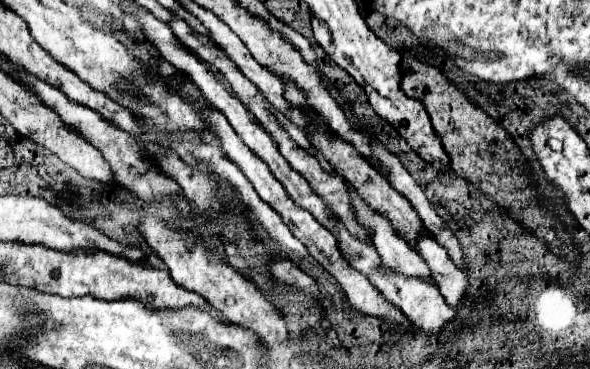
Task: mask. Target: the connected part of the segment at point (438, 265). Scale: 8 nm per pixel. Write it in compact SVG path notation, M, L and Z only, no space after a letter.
M419 238L417 252L423 256L427 266L433 270L439 292L445 296L445 302L453 308L459 308L467 296L469 280L465 272L461 272L449 258L443 246L439 246L433 238Z

